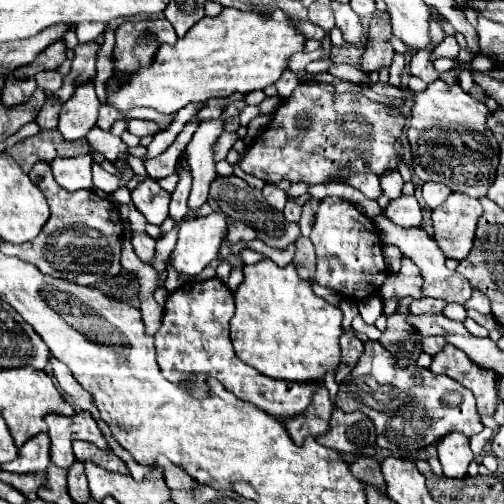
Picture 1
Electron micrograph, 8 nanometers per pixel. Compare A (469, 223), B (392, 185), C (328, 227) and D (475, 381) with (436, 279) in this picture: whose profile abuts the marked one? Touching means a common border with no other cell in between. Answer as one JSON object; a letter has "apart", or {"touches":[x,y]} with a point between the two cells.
{"A":{"touches":[439,247]},"B":"apart","C":{"touches":[377,232]},"D":"apart"}

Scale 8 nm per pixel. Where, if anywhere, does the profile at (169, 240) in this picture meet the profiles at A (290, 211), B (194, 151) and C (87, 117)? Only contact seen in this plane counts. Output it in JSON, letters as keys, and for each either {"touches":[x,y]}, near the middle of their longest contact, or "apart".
{"A":"apart","B":"apart","C":"apart"}

